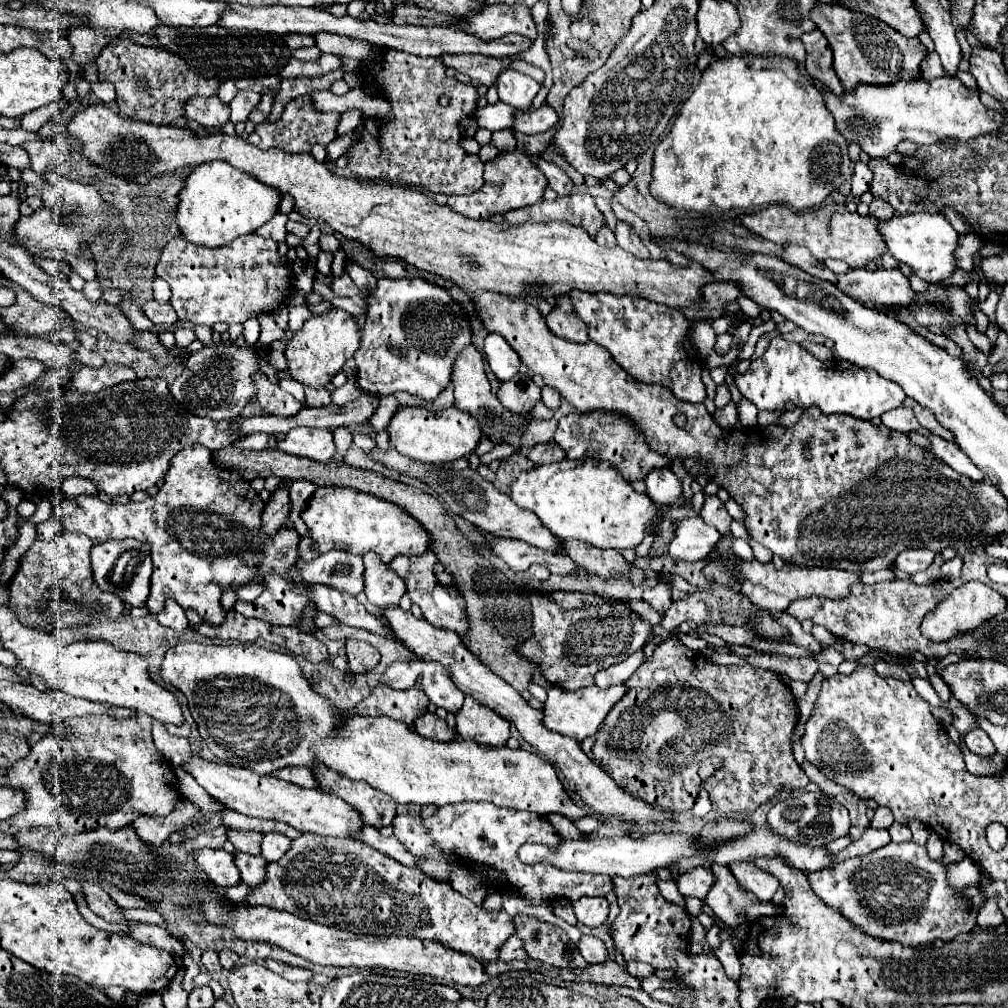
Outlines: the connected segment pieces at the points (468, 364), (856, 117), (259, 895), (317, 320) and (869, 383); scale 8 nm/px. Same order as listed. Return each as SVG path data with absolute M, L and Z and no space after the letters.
M467 345L467 349L463 349L463 353L459 353L459 357L455 359L455 369L451 375L451 381L455 385L455 407L461 411L471 413L479 427L481 433L485 437L489 437L495 445L499 443L509 443L521 451L527 451L539 443L547 443L553 439L555 427L557 427L557 419L549 419L549 421L525 421L521 415L513 415L509 413L499 399L491 393L487 375L485 375L485 367L483 367L483 355L479 353L479 349L475 345Z
M949 75L941 79L919 79L919 81L897 81L893 85L859 85L853 93L845 91L841 97L823 89L815 83L827 103L827 109L835 117L837 131L849 141L857 143L863 153L871 159L887 157L895 151L895 145L903 139L915 141L917 145L933 145L943 137L959 141L971 141L987 133L1001 133L1005 127L1005 115L987 109L977 89L967 89L959 79Z
M303 833L299 839L293 841L291 845L291 851L287 851L279 861L275 863L269 863L267 865L267 881L263 881L263 885L257 885L251 889L251 893L247 895L247 905L265 905L265 907L271 907L271 909L279 909L279 911L287 911L287 913L293 913L297 917L303 917L303 919L311 919L315 923L321 923L321 925L335 925L337 929L349 929L353 933L373 933L373 935L391 935L391 933L399 933L399 935L413 935L413 937L419 937L419 939L433 939L433 941L439 941L441 945L447 945L451 949L459 949L461 953L469 953L477 959L481 959L483 963L491 963L491 961L497 961L499 959L499 949L501 945L513 935L515 927L513 927L513 919L505 913L505 911L497 911L497 913L487 913L483 907L477 907L473 905L469 899L461 897L449 883L435 883L433 879L425 877L419 869L413 869L413 867L405 867L405 865L399 865L399 861L371 849L369 845L363 845L361 841L353 841L353 839L341 839L341 837L319 837L315 833Z
M331 309L329 313L323 315L313 315L305 325L291 337L285 357L289 363L291 377L299 381L301 385L309 387L325 387L335 373L341 371L345 361L353 357L353 353L361 345L361 329L355 323L353 315L341 311L341 309Z
M779 337L771 341L771 347L757 357L745 373L735 377L735 385L759 411L783 409L785 401L791 401L801 409L817 405L823 415L847 413L865 421L881 417L885 411L901 407L905 401L903 389L893 381L879 377L873 369L859 369L837 357L823 363L799 343L789 343Z

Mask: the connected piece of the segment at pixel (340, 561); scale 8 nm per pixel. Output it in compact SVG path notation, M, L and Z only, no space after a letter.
M327 551L313 561L299 561L297 571L305 585L329 585L349 595L363 591L363 559L347 551Z

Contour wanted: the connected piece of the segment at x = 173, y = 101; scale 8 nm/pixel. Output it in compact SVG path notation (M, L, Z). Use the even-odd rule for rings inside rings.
M119 39L107 45L95 63L99 81L109 81L115 85L115 101L119 111L135 121L171 125L175 119L185 115L183 105L189 97L209 97L219 91L219 81L199 77L199 73L195 73L195 69L191 69L181 57L167 53L165 49L137 45L131 39Z

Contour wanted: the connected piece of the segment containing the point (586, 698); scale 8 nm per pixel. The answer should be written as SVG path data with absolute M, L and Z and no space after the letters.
M589 685L589 687L583 687L583 689L577 689L577 691L563 691L563 689L557 689L557 687L551 687L547 693L551 693L545 701L545 727L555 731L555 733L561 733L561 735L567 735L567 737L573 737L577 739L579 743L585 739L585 737L591 737L593 733L597 733L599 725L603 723L605 715L613 709L613 705L625 695L627 687L625 685L611 685L609 689L599 689L597 685Z

